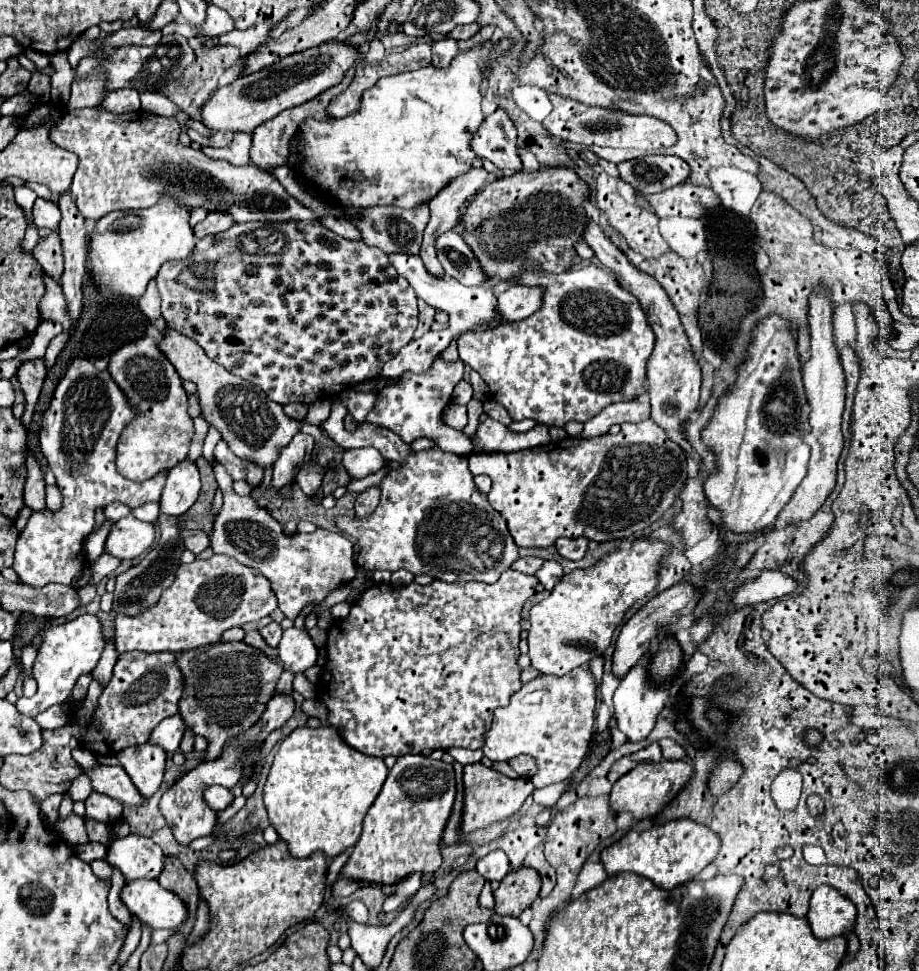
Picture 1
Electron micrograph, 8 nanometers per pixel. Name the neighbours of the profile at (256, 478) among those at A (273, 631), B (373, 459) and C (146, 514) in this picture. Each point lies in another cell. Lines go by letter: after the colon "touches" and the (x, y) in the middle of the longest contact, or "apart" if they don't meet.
A: apart
B: apart
C: apart

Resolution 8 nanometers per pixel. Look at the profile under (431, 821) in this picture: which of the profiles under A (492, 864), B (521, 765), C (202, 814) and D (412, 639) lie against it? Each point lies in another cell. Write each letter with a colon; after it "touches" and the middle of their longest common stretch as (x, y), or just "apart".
A: apart
B: apart
C: apart
D: touches (408, 753)

